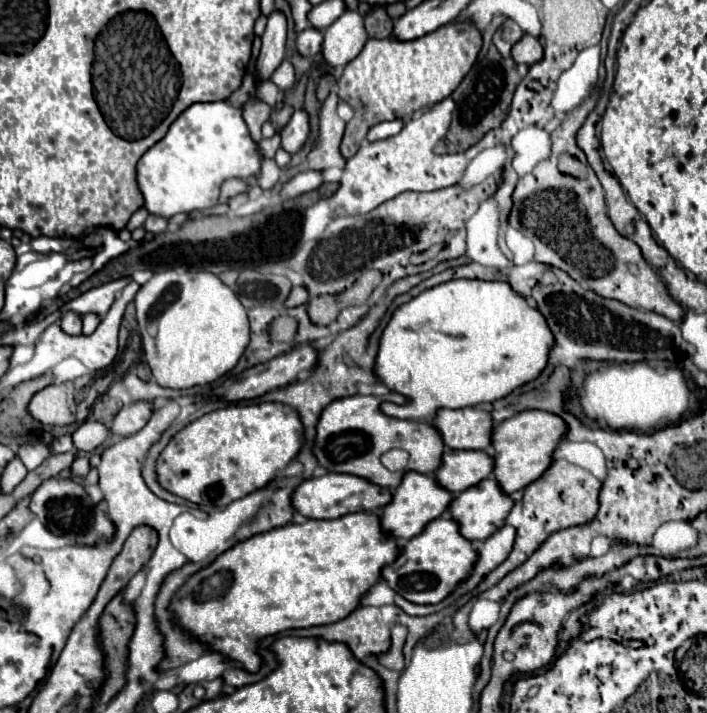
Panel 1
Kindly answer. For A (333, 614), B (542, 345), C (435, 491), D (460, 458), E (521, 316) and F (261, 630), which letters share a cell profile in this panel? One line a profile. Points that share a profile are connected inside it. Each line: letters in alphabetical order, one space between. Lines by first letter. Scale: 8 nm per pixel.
A F
B E
C
D

